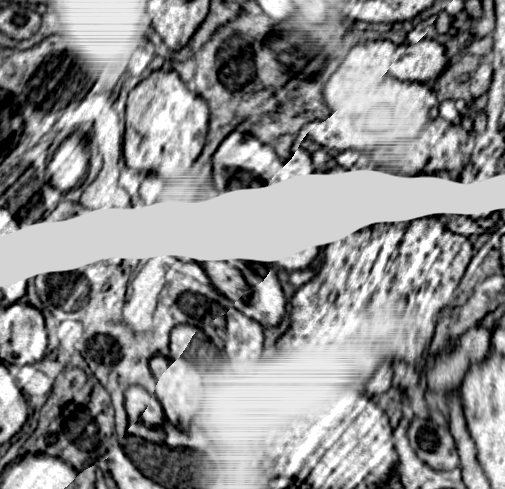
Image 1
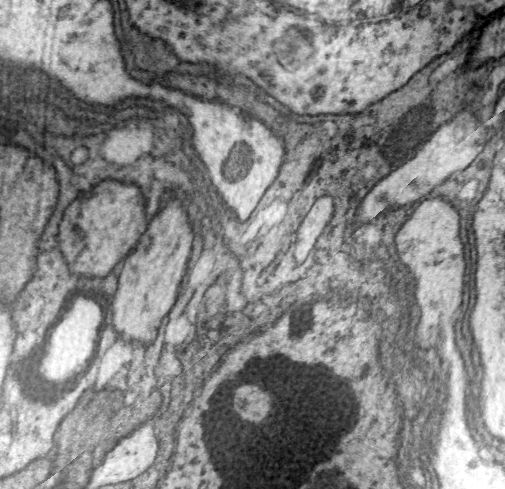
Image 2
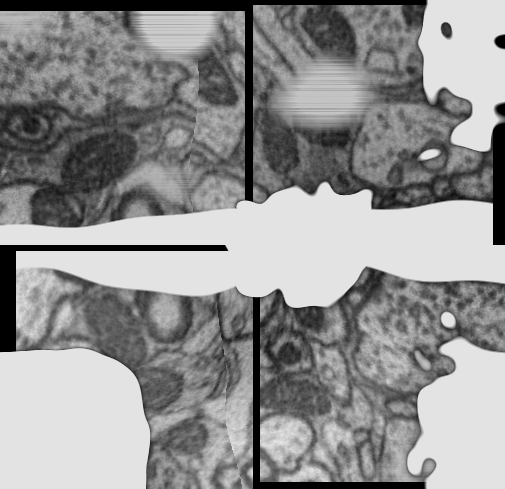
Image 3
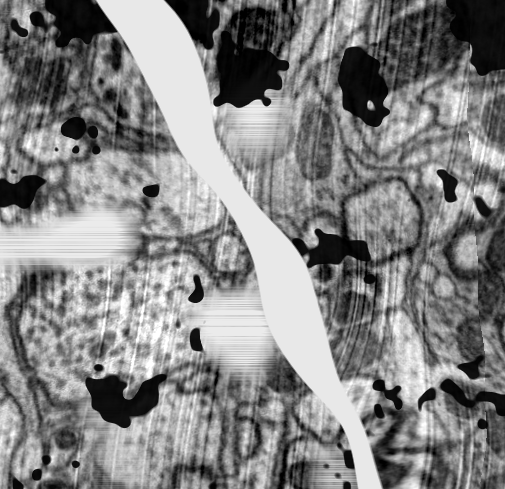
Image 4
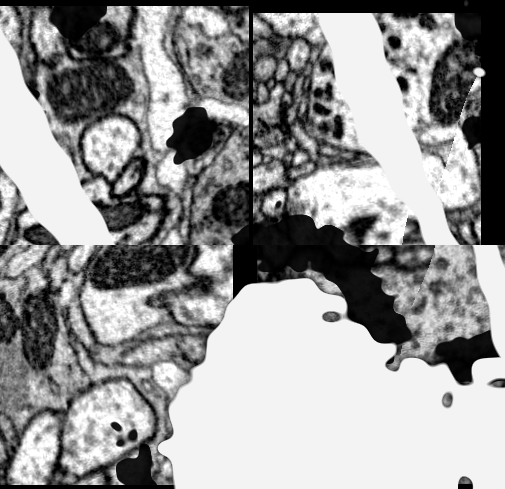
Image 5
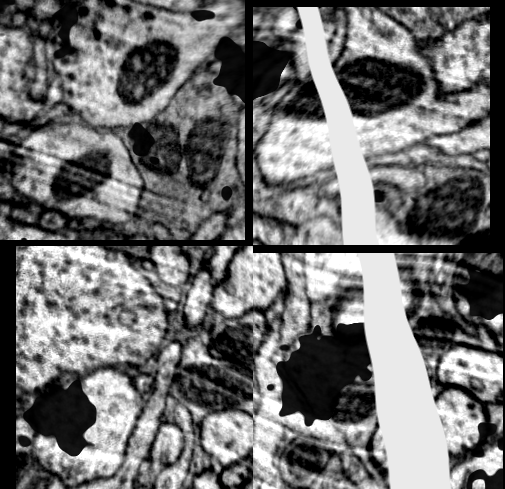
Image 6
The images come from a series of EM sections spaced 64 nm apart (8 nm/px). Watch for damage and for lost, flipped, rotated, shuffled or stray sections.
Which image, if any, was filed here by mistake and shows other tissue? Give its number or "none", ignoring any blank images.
2

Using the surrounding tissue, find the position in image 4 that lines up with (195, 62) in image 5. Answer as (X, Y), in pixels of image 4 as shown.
(431, 321)

